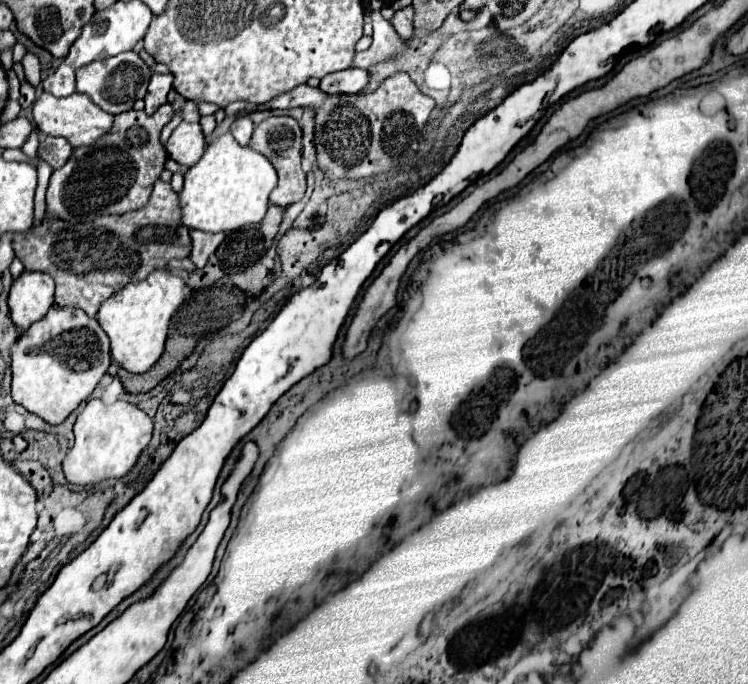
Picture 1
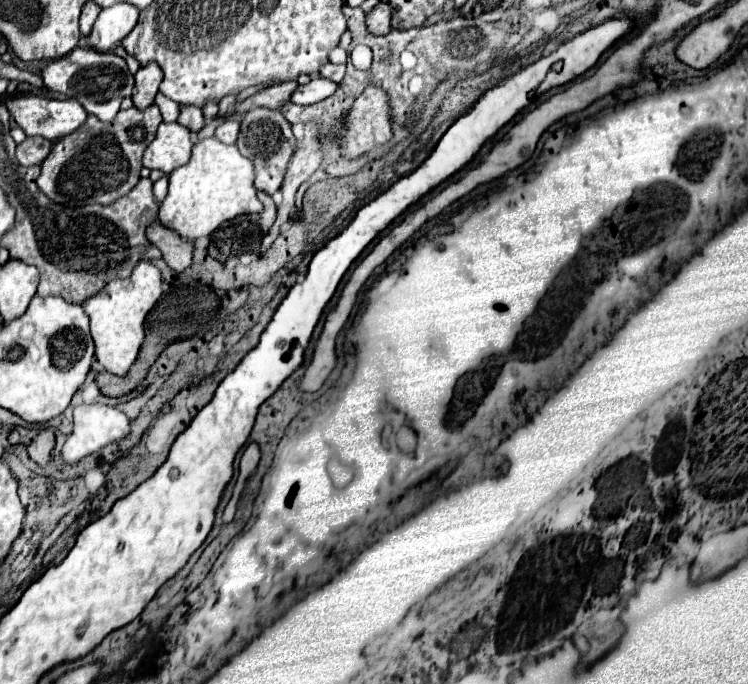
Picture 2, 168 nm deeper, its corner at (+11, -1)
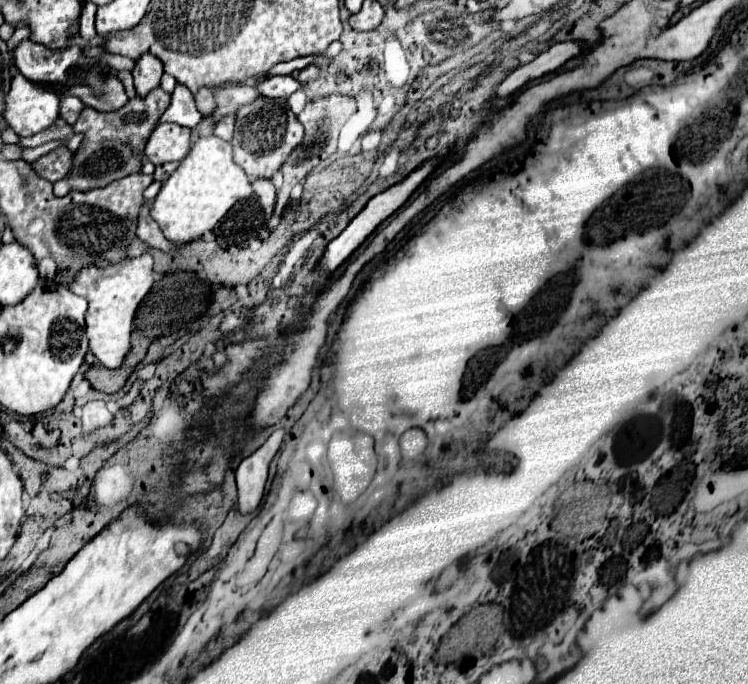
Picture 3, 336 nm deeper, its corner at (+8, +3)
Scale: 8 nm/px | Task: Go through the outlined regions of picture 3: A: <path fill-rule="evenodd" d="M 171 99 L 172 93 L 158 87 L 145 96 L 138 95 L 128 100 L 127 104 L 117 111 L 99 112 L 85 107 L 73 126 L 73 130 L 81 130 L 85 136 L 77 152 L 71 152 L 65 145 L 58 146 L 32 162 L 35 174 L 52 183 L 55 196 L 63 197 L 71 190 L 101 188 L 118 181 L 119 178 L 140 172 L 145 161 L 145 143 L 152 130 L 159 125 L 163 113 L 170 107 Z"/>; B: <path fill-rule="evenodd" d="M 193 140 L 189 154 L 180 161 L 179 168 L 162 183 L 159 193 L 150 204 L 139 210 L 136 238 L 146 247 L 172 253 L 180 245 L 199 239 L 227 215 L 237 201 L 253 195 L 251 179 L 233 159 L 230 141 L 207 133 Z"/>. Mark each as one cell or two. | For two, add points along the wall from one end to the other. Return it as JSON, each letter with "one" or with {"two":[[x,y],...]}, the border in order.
{"A":{"two":[[74,153],[71,159],[70,173],[66,177],[59,178],[52,183]]},"B":{"two":[[149,204],[148,212],[150,217],[170,241],[179,245]]}}

